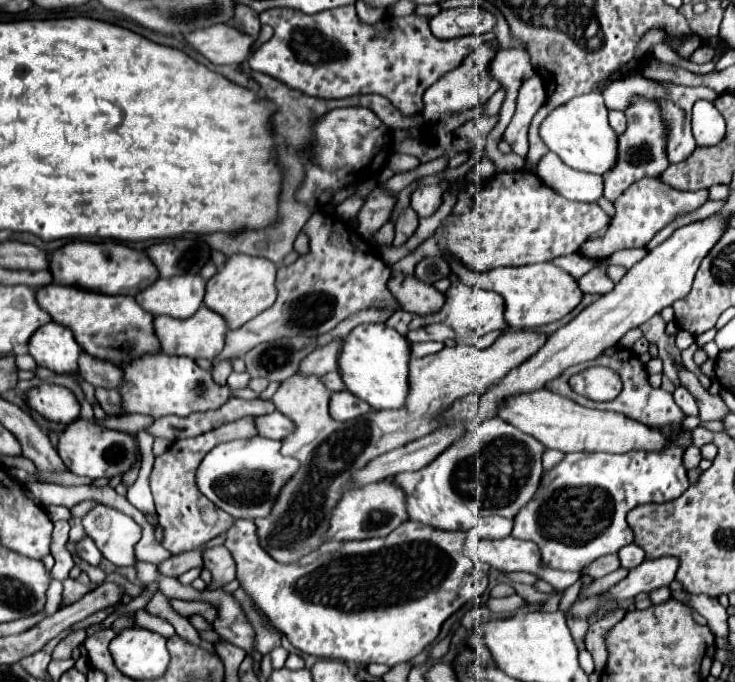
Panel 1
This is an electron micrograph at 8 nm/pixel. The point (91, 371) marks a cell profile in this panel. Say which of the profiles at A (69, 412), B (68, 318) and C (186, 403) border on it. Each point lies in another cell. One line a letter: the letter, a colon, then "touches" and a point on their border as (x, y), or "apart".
A: apart
B: touches (100, 359)
C: touches (122, 377)

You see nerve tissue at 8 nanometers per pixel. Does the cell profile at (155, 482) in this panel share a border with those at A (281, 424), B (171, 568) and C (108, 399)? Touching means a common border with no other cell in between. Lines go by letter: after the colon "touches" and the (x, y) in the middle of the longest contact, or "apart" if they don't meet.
A: touches (254, 427)
B: touches (186, 551)
C: apart

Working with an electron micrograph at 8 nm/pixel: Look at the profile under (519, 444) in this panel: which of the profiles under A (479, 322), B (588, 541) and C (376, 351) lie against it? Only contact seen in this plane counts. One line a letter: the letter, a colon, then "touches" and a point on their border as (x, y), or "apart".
A: apart
B: touches (531, 497)
C: apart

